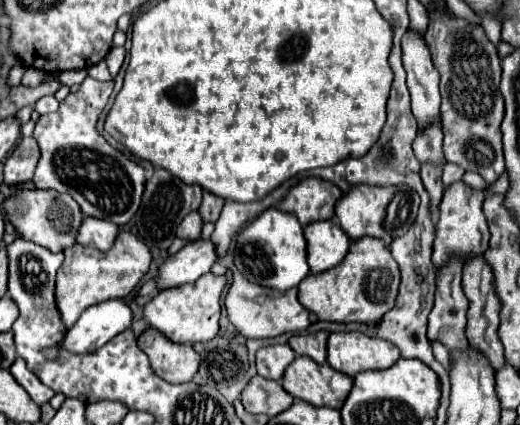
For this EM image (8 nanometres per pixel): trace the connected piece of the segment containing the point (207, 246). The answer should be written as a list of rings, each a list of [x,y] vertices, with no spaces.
[[[194,241],[182,247],[178,253],[170,255],[156,273],[156,289],[172,289],[184,283],[194,283],[198,277],[210,271],[216,261],[216,251],[212,241]]]

